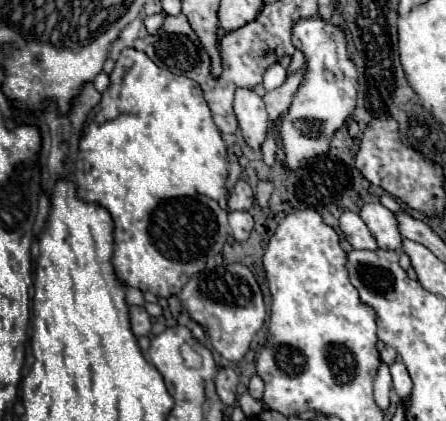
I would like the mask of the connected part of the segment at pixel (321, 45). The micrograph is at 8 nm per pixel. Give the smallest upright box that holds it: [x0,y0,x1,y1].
[279,18,357,170]

